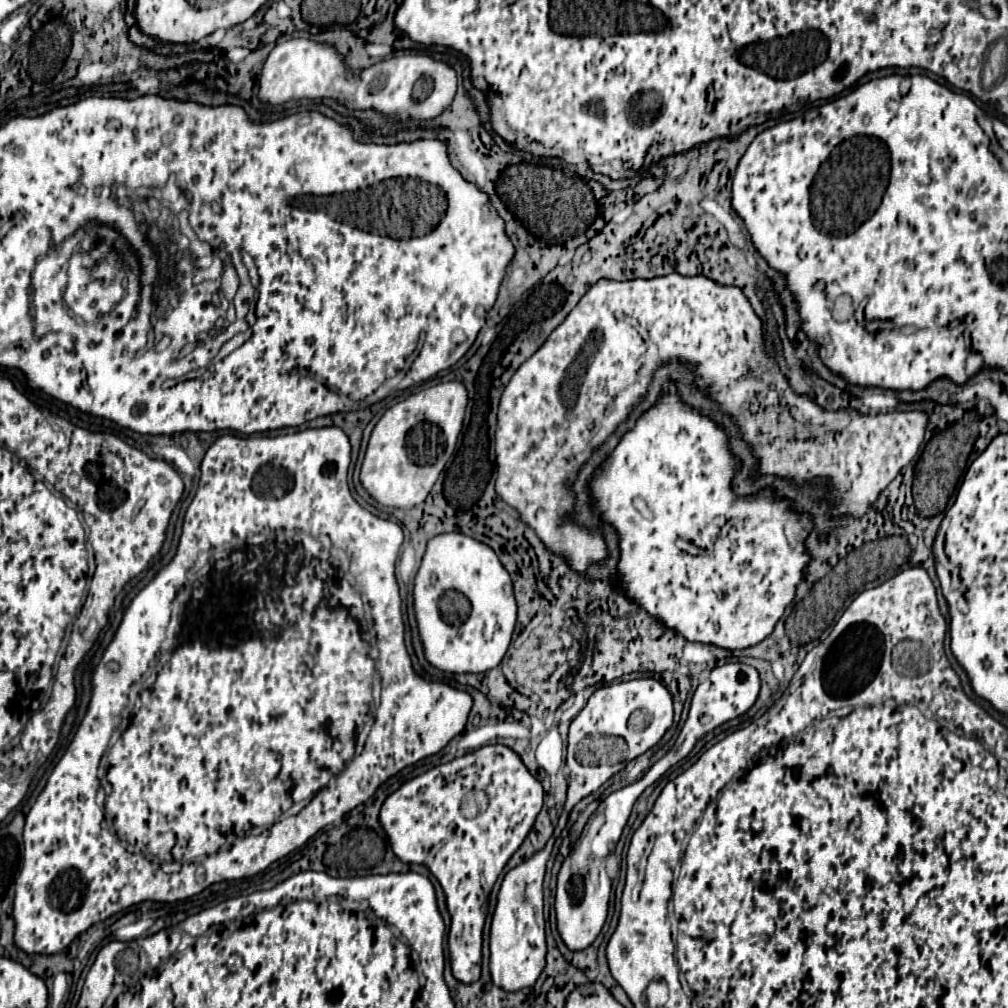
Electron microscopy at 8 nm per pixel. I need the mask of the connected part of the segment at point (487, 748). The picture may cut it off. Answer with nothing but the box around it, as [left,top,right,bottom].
[380,743,544,983]

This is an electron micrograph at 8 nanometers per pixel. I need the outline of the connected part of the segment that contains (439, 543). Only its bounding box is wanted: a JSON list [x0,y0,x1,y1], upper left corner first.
[414,533,516,673]

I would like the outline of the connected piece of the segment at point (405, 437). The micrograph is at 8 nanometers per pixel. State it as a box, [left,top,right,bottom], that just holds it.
[360,381,468,507]

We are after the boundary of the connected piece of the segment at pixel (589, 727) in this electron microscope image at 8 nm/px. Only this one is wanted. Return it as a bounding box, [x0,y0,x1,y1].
[566,677,672,819]

